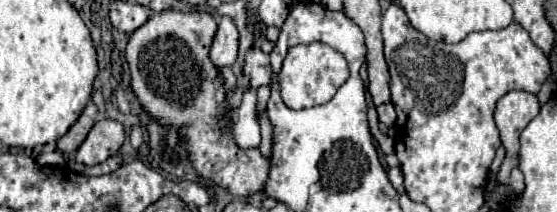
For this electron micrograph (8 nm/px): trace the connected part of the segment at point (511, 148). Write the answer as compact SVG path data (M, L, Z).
M509 91L497 101L495 109L495 123L501 135L501 145L505 147L507 155L501 165L497 181L508 184L511 169L519 165L519 135L525 125L539 113L539 101L533 93L527 91Z

